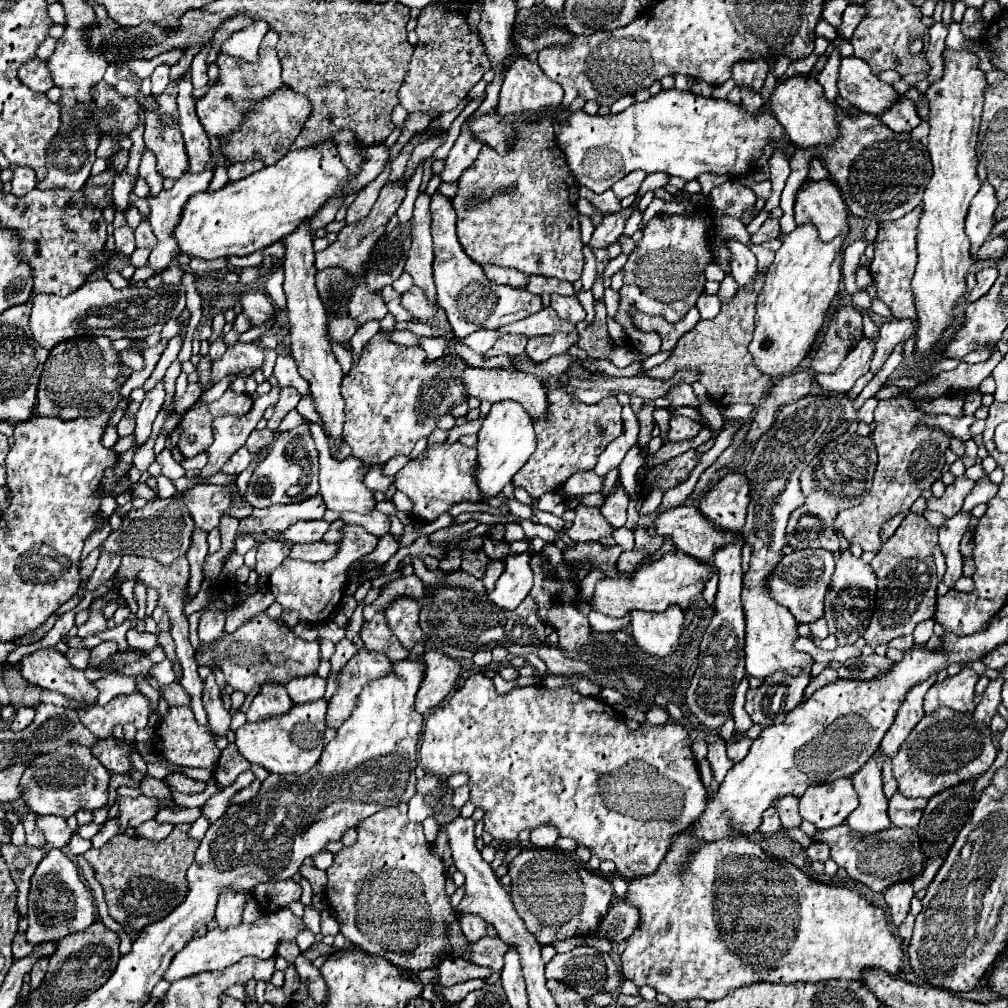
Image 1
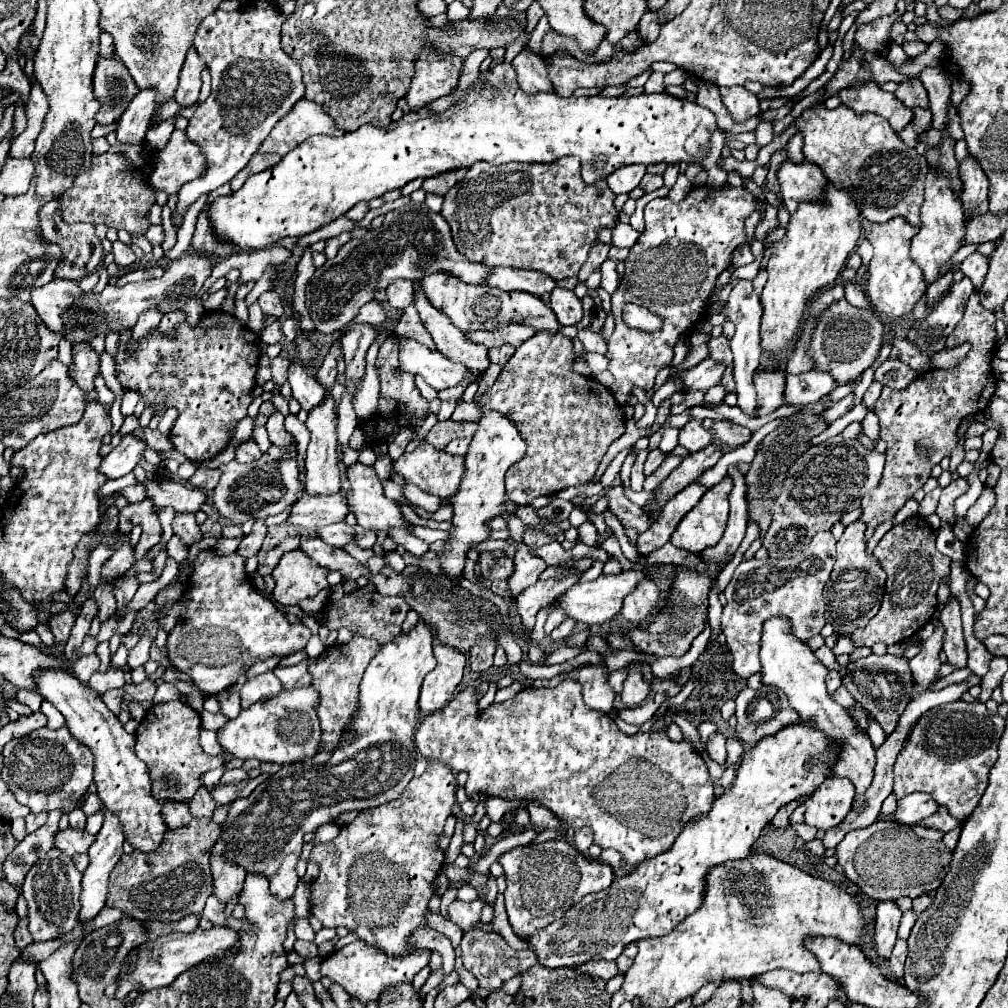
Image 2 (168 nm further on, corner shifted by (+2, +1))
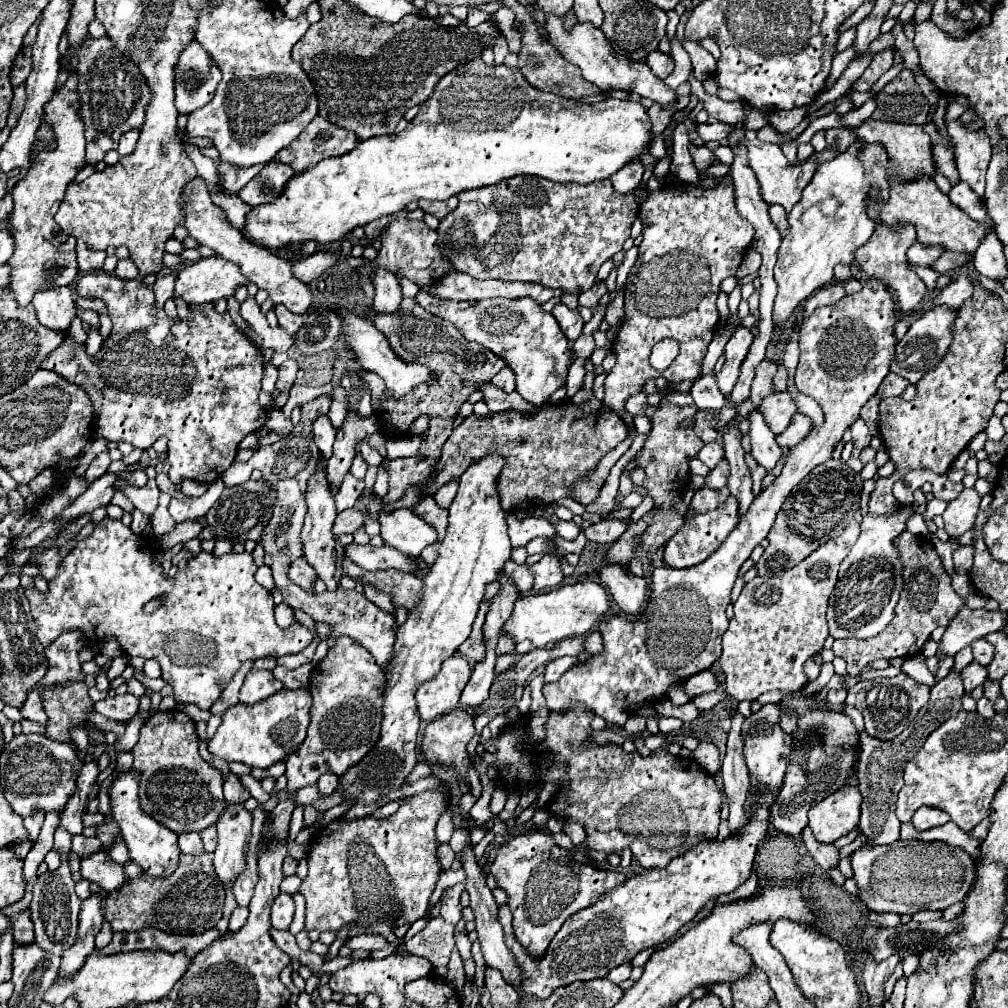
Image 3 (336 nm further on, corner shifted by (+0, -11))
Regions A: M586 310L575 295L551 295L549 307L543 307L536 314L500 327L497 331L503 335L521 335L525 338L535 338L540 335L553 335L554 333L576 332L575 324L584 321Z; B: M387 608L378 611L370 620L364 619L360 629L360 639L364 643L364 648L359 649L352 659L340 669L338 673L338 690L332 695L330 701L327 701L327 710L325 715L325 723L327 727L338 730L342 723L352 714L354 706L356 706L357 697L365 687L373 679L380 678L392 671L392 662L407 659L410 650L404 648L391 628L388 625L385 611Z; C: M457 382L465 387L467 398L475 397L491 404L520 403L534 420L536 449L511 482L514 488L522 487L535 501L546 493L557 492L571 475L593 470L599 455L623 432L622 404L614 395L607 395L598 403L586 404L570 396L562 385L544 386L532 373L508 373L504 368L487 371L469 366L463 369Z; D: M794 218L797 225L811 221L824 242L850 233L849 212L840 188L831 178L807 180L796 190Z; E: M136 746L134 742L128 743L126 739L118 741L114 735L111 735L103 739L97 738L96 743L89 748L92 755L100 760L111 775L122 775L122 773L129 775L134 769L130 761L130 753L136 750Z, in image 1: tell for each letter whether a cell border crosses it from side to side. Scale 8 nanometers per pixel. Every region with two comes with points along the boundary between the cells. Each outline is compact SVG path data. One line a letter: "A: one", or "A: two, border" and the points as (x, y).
A: two, border (549, 307), (561, 318), (574, 324)
B: two, border (364, 647), (383, 652), (391, 662)
C: two, border (545, 386), (547, 407), (544, 414), (534, 420)
D: one
E: one

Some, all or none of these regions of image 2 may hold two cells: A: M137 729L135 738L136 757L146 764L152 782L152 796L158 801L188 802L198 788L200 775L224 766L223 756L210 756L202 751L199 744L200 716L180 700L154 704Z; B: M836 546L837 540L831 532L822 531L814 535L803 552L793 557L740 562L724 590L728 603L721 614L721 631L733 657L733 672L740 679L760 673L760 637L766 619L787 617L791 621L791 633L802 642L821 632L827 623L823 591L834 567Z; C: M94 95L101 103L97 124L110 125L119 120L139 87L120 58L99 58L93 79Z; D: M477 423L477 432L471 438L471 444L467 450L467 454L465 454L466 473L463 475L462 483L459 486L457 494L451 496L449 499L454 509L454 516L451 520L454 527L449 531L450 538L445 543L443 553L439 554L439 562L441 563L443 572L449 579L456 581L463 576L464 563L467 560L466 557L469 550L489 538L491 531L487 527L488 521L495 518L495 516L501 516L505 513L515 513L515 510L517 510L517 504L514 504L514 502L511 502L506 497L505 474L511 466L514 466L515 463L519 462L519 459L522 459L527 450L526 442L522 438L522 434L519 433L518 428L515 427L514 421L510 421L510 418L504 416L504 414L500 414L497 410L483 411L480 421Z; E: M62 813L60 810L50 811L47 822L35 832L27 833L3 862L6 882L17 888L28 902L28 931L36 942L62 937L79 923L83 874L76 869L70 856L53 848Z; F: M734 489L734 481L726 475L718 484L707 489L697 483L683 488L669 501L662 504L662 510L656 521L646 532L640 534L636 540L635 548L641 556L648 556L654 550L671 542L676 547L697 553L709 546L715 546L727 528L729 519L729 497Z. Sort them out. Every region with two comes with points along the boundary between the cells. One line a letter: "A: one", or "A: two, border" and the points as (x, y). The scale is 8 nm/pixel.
A: one
B: one
C: one
D: one
E: two, border (52, 846), (25, 874), (21, 884), (21, 892)
F: two, border (707, 489), (697, 503), (677, 524), (669, 538), (670, 541)

